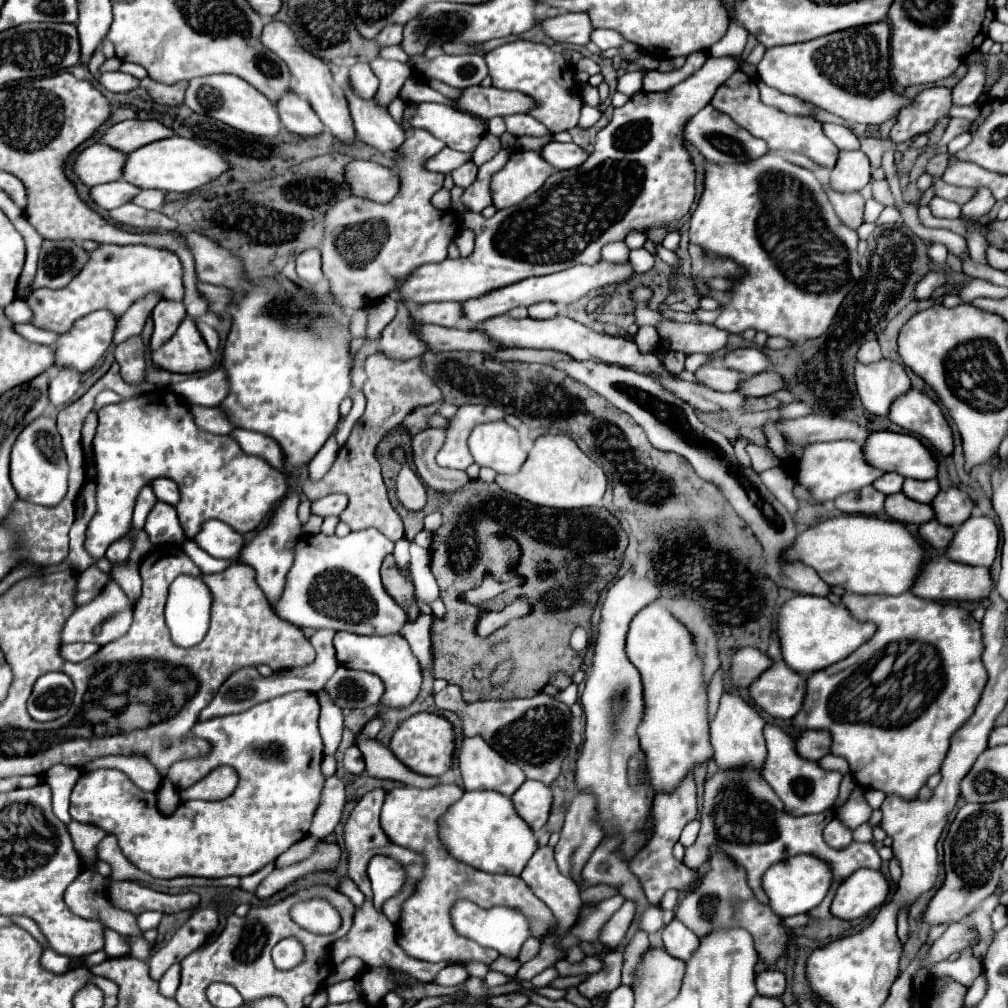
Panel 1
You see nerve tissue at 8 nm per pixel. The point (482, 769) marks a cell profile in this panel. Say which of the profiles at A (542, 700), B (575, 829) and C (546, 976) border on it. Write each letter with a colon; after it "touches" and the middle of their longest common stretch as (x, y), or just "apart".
A: touches (499, 753)
B: apart
C: apart

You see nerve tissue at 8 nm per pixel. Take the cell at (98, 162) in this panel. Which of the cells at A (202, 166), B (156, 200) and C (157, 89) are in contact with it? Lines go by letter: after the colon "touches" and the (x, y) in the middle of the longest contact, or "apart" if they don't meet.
A: touches (122, 166)
B: apart
C: apart

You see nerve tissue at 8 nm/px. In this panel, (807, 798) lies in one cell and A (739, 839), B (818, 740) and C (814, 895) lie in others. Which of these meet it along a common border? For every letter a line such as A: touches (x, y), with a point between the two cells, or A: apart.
A: touches (806, 814)
B: touches (799, 754)
C: apart

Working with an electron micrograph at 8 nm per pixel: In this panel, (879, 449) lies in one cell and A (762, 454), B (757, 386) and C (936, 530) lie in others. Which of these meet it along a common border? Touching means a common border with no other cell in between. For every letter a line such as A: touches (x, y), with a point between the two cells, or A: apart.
A: apart
B: apart
C: apart

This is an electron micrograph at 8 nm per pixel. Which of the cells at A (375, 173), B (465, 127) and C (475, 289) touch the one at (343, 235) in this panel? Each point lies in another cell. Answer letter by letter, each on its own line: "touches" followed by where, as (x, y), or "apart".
A: touches (389, 199)
B: touches (429, 133)
C: touches (415, 270)

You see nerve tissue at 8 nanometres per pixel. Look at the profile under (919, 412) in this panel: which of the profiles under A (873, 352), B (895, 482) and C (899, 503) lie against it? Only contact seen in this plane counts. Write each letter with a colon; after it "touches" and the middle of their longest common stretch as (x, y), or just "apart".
A: apart
B: apart
C: apart

